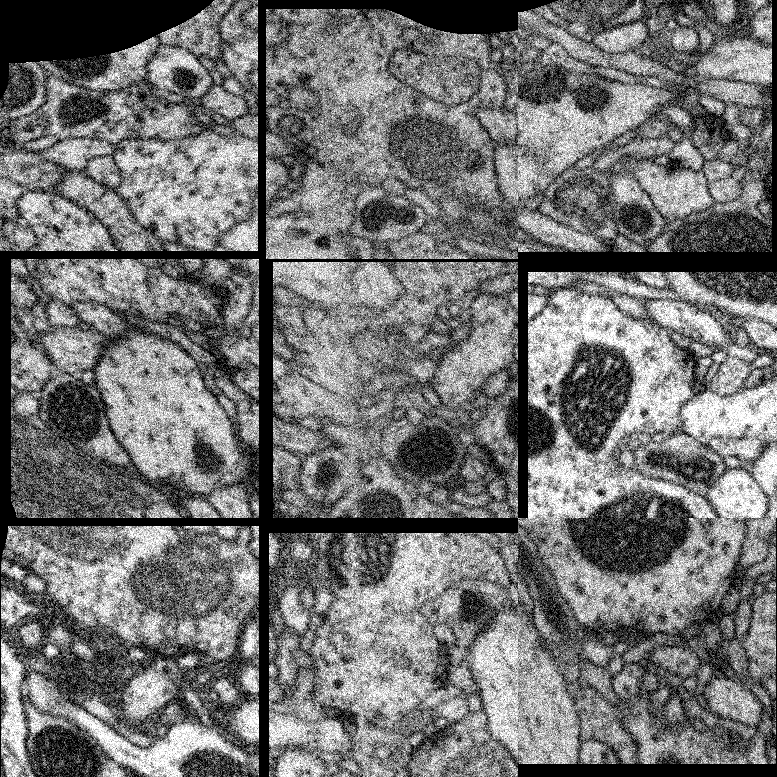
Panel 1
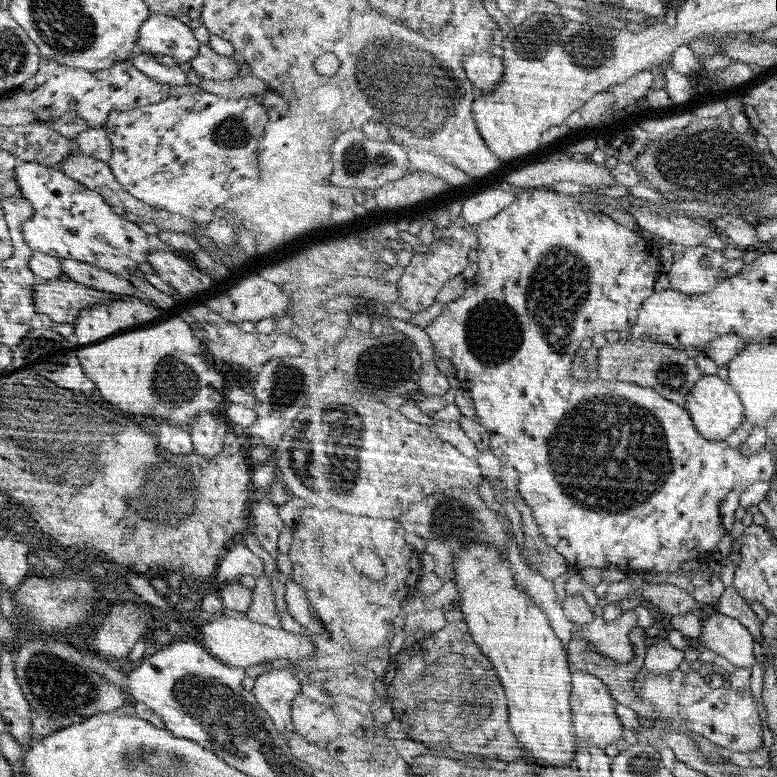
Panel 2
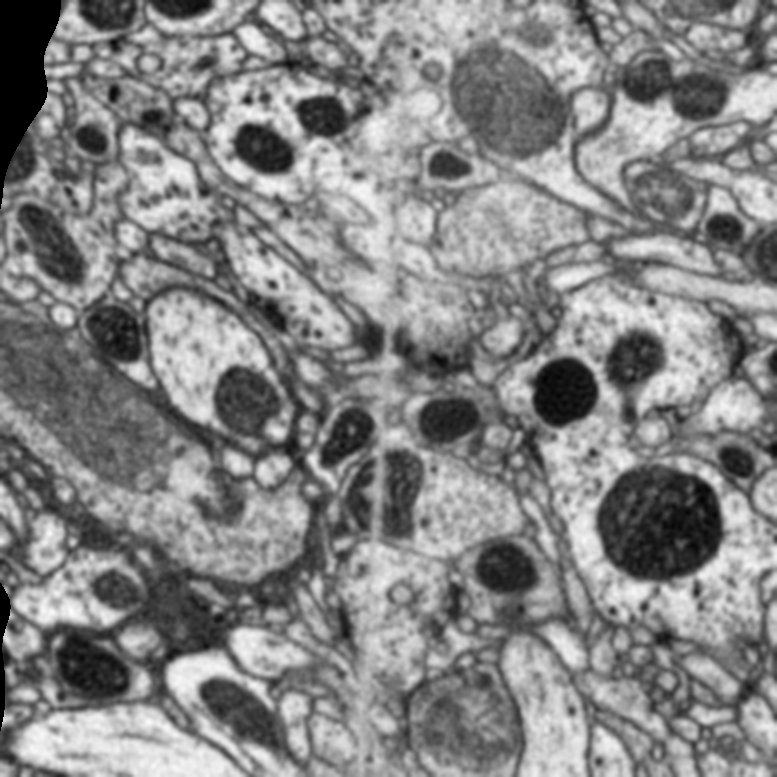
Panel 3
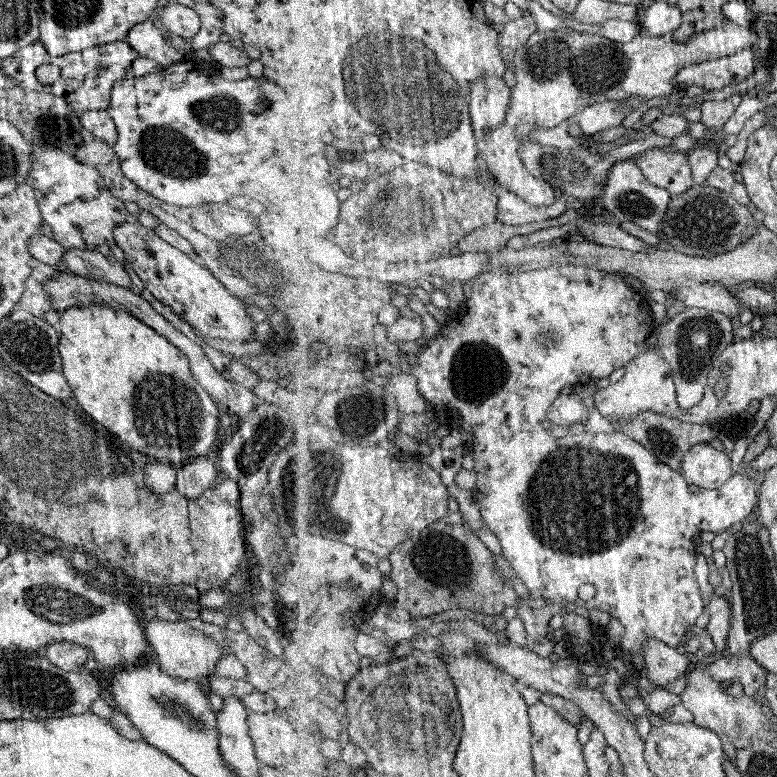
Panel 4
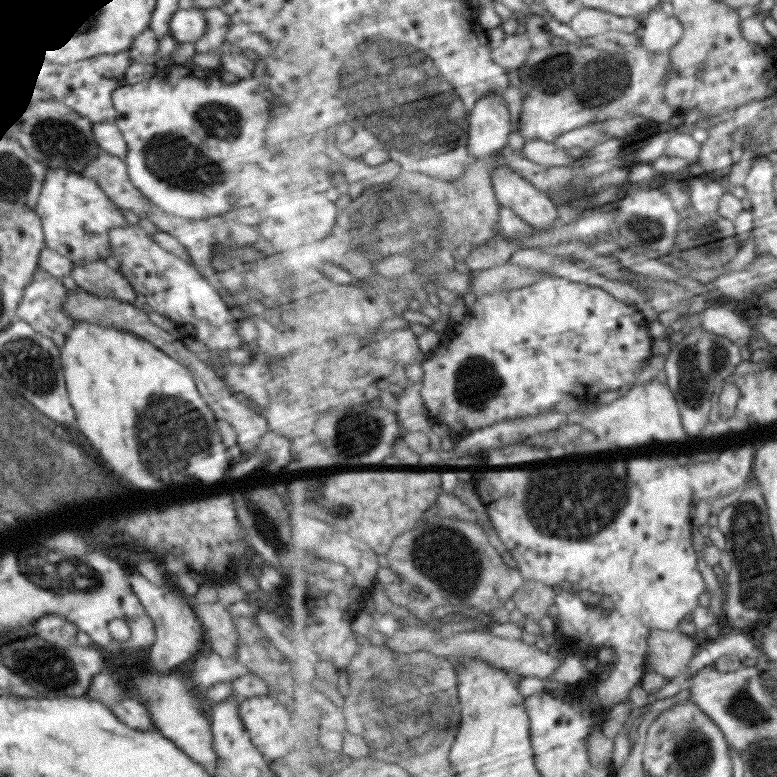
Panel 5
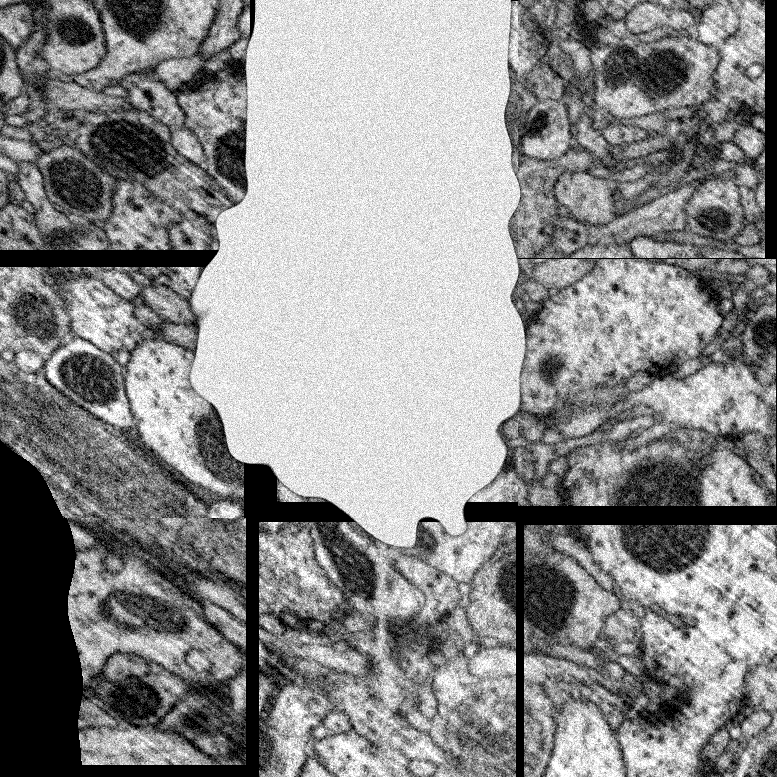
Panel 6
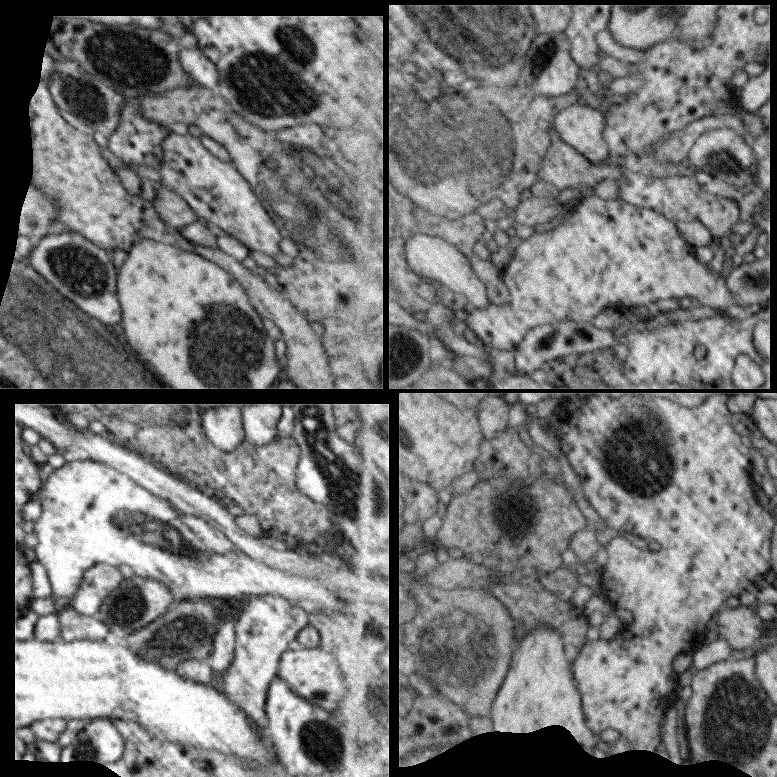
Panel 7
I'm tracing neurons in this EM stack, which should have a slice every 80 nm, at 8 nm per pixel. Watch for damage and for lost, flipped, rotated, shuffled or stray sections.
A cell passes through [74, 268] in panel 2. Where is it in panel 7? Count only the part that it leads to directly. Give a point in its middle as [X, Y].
[175, 212]

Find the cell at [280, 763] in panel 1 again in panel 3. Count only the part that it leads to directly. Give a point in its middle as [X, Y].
[294, 707]

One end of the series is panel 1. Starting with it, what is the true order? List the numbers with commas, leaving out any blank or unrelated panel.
1, 2, 3, 4, 5, 6, 7

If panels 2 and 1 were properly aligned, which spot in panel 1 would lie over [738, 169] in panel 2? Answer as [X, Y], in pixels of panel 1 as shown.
[776, 277]

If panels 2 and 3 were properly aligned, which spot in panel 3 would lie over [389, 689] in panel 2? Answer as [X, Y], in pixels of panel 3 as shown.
[409, 717]

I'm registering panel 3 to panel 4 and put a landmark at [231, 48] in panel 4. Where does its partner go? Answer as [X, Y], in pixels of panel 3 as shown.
[337, 50]

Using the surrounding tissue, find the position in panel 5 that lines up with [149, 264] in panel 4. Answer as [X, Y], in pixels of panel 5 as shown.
[151, 275]

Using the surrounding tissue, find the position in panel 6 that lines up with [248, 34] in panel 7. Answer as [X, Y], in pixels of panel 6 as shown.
[239, 114]

